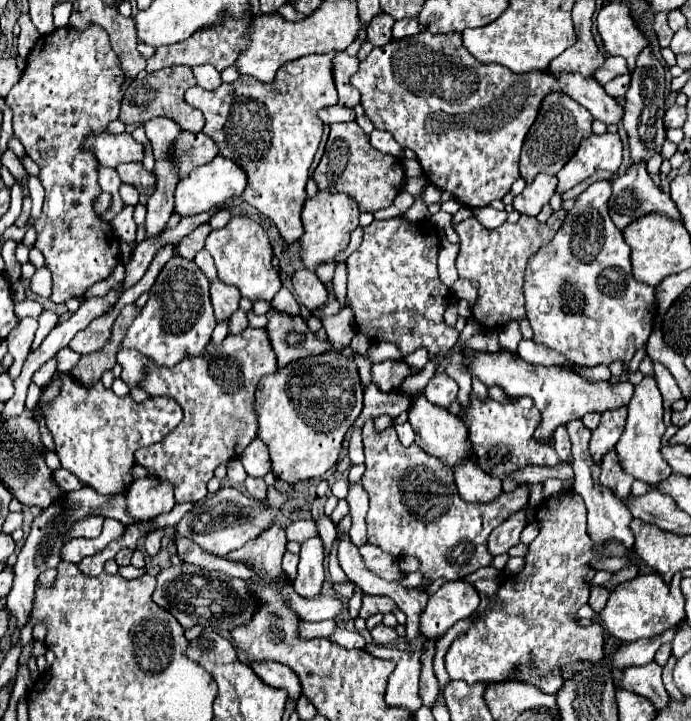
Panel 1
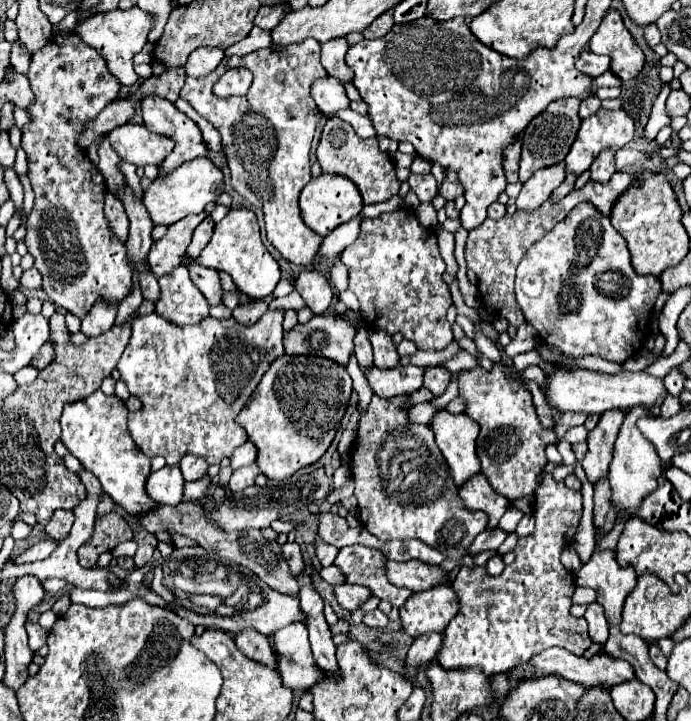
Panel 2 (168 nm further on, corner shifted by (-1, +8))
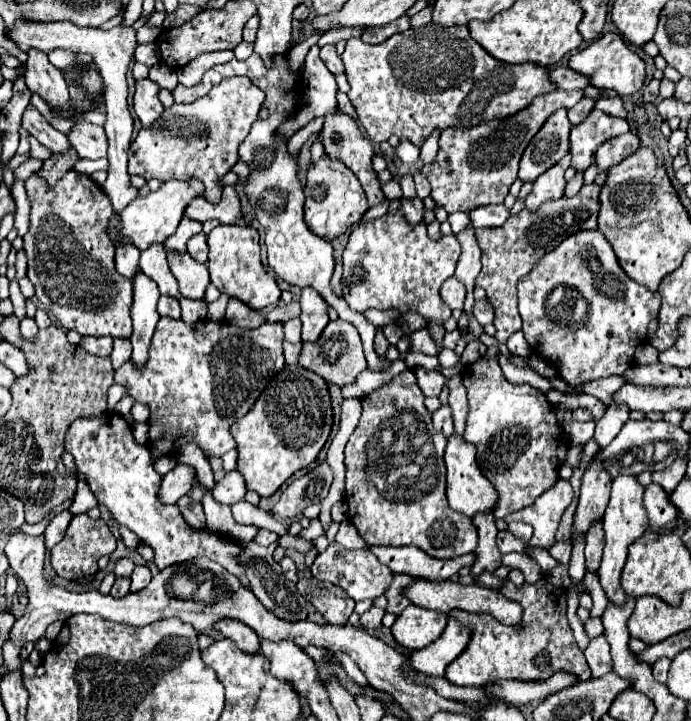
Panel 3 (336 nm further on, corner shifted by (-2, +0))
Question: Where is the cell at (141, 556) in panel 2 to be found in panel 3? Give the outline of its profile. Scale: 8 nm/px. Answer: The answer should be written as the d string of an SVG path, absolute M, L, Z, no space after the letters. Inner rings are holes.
M136 566L130 578L132 578L132 586L130 586L130 590L136 592L136 590L140 590L140 588L144 588L144 586L150 584L152 574L150 574L150 568L148 568L148 566Z

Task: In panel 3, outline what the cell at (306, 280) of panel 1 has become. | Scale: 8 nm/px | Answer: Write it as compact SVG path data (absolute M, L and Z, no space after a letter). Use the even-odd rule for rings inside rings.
M302 288L300 306L302 306L302 314L300 314L302 340L316 340L324 330L324 326L330 322L328 304L326 300L322 300L322 296L318 296L314 288Z

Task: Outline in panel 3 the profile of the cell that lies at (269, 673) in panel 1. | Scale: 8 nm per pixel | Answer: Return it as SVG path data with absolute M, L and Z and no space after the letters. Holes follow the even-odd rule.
M220 620L214 626L222 636L234 640L234 644L248 654L260 654L260 638L256 636L256 632L252 628L248 628L242 622L234 622L234 620Z

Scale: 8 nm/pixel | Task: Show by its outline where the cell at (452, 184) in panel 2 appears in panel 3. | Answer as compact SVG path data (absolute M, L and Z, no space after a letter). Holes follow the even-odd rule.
M556 90L548 92L548 96L538 96L528 108L524 108L524 112L510 116L508 120L494 120L492 124L480 124L470 130L446 128L440 134L436 162L422 168L422 174L426 174L432 184L434 202L440 204L448 214L458 210L470 212L486 204L502 204L510 186L518 178L518 162L532 136L552 112L558 108L572 108L582 98L582 90Z

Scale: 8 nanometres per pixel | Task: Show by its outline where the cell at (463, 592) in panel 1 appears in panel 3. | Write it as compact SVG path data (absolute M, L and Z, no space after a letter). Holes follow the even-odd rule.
M410 604L394 622L392 634L408 650L420 650L434 642L446 628L448 614Z

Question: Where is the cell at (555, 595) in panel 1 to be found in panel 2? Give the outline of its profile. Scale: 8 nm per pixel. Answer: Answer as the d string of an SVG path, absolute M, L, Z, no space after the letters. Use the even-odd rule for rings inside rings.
M545 474L535 498L535 532L519 538L515 562L505 566L499 576L487 574L483 566L461 566L451 584L459 596L459 614L445 628L443 650L437 658L443 668L483 666L493 676L531 660L531 656L551 646L561 646L575 656L591 646L587 620L569 614L575 582L559 560L563 548L573 542L581 520L581 492L573 492L551 474Z

